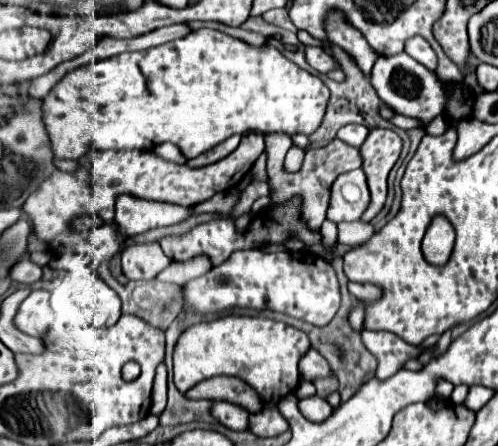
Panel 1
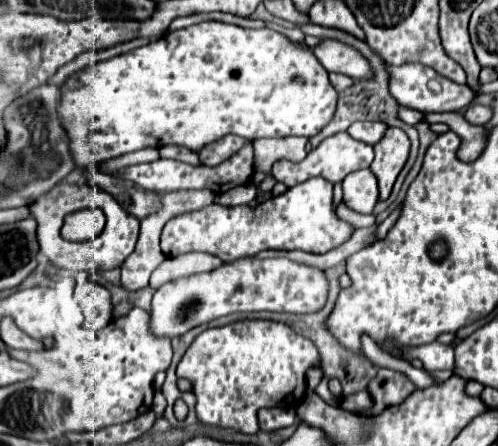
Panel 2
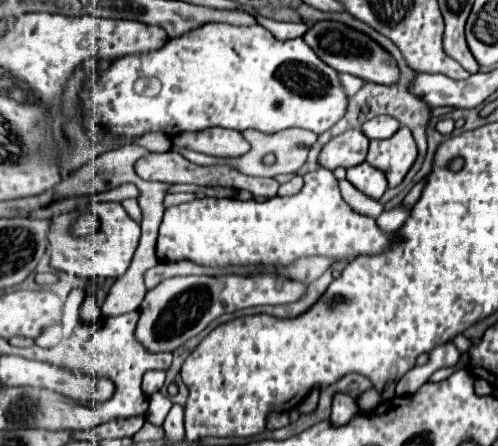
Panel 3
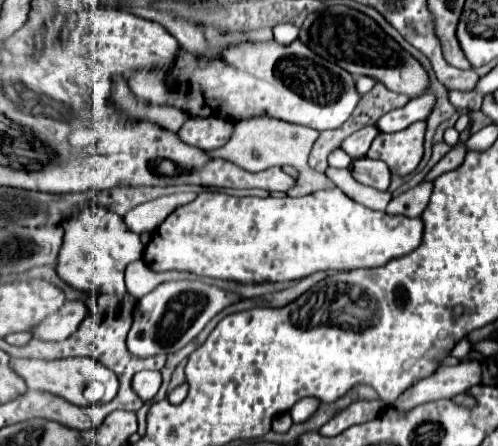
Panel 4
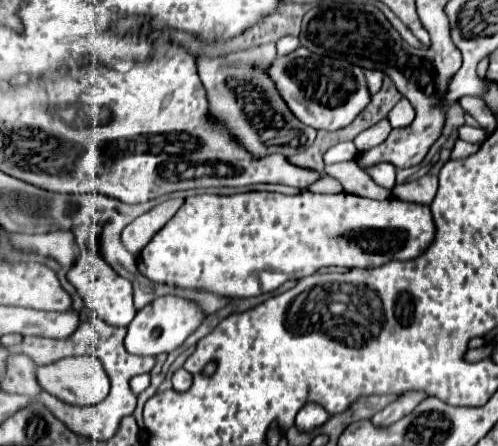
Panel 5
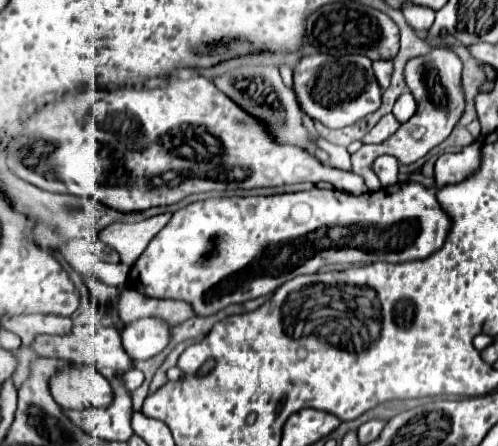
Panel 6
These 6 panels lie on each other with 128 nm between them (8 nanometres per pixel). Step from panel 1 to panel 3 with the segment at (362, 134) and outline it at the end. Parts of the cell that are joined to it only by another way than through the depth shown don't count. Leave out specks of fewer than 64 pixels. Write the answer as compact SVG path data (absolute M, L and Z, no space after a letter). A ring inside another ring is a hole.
M378 116L378 118L372 118L370 122L366 122L362 126L362 130L366 132L366 136L370 140L374 140L374 138L388 138L398 128L400 128L400 122L396 122L396 118L392 118L392 116Z

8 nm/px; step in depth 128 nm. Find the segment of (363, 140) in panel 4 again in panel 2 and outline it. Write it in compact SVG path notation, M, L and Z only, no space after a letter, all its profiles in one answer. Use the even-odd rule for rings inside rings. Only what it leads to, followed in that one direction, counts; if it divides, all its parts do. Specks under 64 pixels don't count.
M338 132L336 136L330 136L326 138L318 148L314 148L308 158L304 158L302 162L294 164L294 162L288 162L288 160L280 160L276 162L276 178L280 182L284 182L286 186L296 186L312 176L324 176L326 180L332 180L334 184L344 180L346 174L354 172L354 170L360 170L360 168L368 168L374 160L374 152L372 152L372 146L366 144L366 142L360 142L356 138L352 138L348 132Z

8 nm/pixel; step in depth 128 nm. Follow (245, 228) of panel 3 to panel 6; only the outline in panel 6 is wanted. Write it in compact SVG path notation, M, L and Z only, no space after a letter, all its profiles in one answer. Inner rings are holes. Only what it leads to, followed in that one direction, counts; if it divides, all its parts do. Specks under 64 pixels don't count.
M474 142L470 146L466 146L462 152L458 154L442 154L436 160L436 178L434 178L434 186L426 188L420 182L404 182L404 184L394 184L388 188L382 188L378 192L366 192L360 196L354 194L346 194L340 190L326 190L326 188L312 188L306 192L294 192L294 194L278 194L278 196L250 196L250 198L208 198L204 202L194 202L188 204L186 208L178 210L172 214L170 222L158 232L158 236L152 238L152 242L148 244L146 252L132 264L130 274L128 274L128 284L132 288L136 288L138 292L142 292L148 298L170 298L170 300L184 300L192 306L196 316L210 316L216 314L218 310L230 306L230 304L242 304L246 300L258 298L258 296L266 296L272 294L280 284L284 284L286 280L298 276L298 274L314 274L318 272L322 266L326 264L372 264L372 262L406 262L406 260L420 260L426 258L428 254L436 252L442 248L442 244L446 242L446 236L452 228L452 218L446 210L442 210L436 194L450 184L460 184L464 180L464 176L472 176L472 172L476 172L476 168L480 168L482 164L482 142Z

